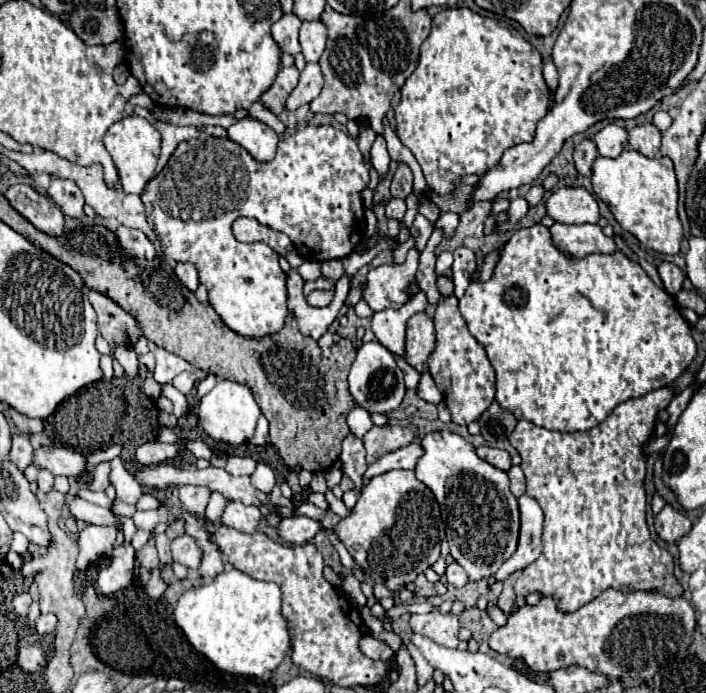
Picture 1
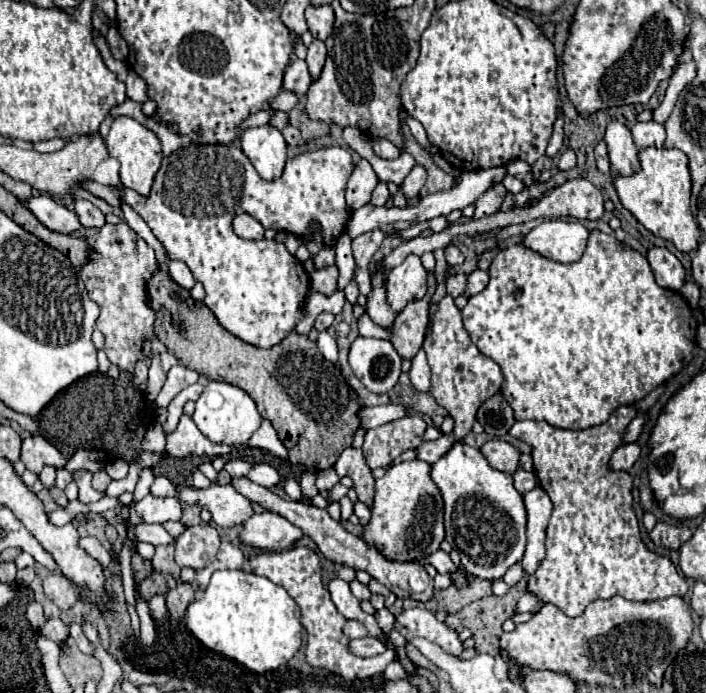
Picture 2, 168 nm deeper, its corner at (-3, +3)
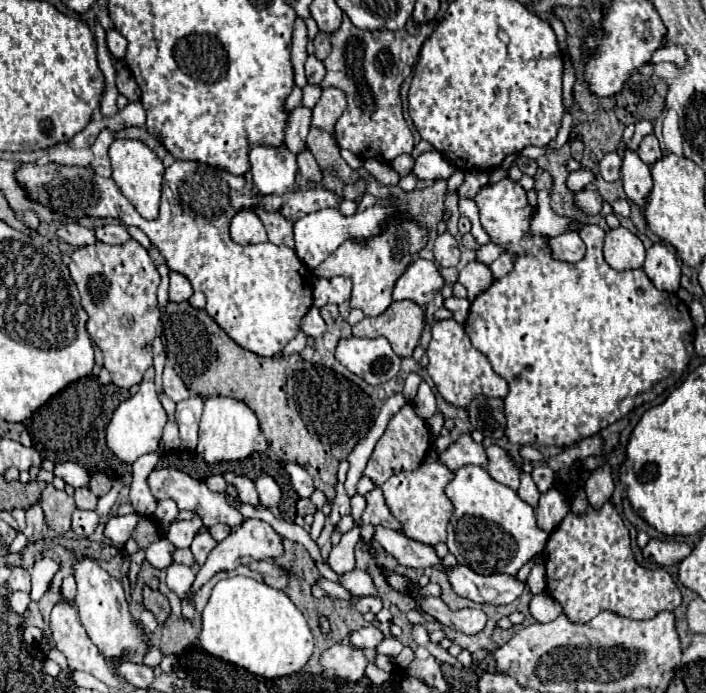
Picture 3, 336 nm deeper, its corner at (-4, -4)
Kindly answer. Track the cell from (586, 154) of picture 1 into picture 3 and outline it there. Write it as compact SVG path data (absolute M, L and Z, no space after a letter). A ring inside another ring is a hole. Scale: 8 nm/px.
M616 151L606 153L600 161L600 175L604 181L618 181L620 179L620 155Z

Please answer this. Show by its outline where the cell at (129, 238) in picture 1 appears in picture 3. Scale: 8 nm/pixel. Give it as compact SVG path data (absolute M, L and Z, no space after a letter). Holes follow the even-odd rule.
M128 239L128 243L120 243L120 245L108 245L96 241L94 245L80 247L78 251L72 253L70 275L82 295L82 305L90 315L86 325L90 339L94 339L102 349L104 367L112 373L114 385L122 389L130 389L132 385L138 385L142 381L144 371L152 365L152 341L160 331L160 309L156 301L160 275L154 269L148 251L134 239Z

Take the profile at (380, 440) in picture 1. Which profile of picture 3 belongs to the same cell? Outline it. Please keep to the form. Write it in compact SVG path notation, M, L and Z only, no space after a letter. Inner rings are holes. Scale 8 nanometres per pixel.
M406 403L406 405L390 419L384 435L382 435L380 441L376 443L374 453L372 453L370 461L368 461L368 467L366 467L364 475L368 475L370 479L374 479L376 485L382 485L382 483L388 481L394 473L400 473L400 471L404 471L404 469L416 469L416 467L422 463L422 459L424 459L424 455L426 455L426 451L428 451L428 447L430 447L430 439L432 439L432 435L430 435L428 427L426 427L426 421L420 419L420 417L414 413L414 409L412 409L410 403Z

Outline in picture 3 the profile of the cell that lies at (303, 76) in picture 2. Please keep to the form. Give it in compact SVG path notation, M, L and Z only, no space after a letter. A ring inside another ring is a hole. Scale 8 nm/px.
M314 55L308 57L306 61L306 79L308 79L308 85L318 85L326 75L326 67L322 61L318 61Z

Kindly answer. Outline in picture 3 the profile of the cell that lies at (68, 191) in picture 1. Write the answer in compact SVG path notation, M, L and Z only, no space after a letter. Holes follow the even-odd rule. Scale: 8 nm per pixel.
M102 225L102 227L96 227L94 233L96 233L96 239L102 243L124 243L126 239L130 239L124 225Z

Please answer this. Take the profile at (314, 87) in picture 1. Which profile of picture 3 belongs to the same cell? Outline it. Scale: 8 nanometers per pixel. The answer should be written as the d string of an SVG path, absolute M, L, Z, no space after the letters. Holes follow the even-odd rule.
M318 33L314 39L314 55L316 59L324 61L330 55L330 37L324 33Z

